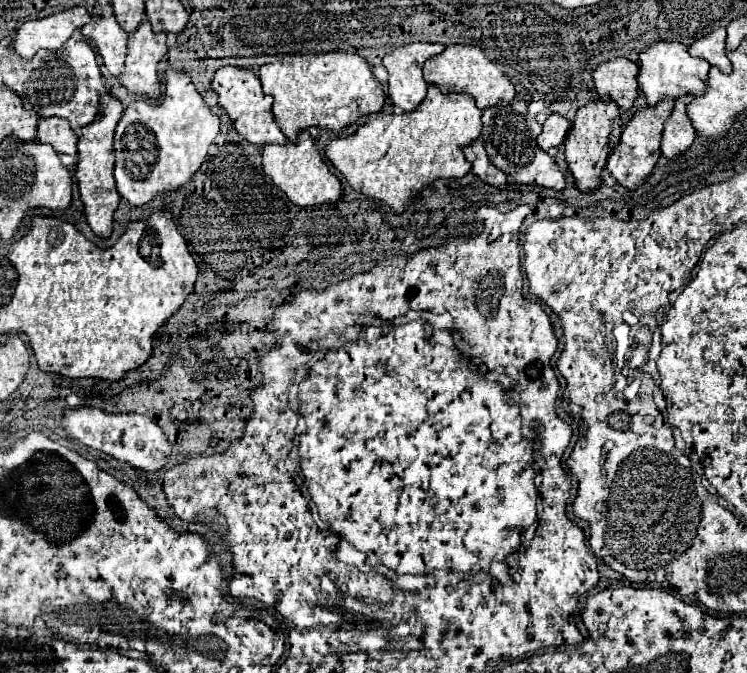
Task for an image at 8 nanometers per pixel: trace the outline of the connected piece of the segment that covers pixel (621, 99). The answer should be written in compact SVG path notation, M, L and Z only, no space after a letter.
M617 58L601 64L593 72L597 94L603 102L615 102L623 110L631 110L635 98L639 96L637 88L639 66L627 58Z

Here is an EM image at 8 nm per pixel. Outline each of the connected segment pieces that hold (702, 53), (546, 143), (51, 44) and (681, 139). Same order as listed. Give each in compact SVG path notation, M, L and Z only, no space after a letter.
M719 28L709 36L703 36L697 42L693 42L689 54L695 58L705 58L711 66L717 66L723 74L731 72L731 62L725 54L725 28Z
M551 114L543 124L543 132L537 138L537 144L547 152L549 148L557 148L565 142L571 130L571 122L559 114Z
M71 8L59 14L53 14L43 20L29 20L15 32L15 50L23 58L33 58L37 50L61 50L61 46L73 36L73 32L93 20L85 8Z
M681 96L675 102L671 118L665 122L663 130L663 142L661 142L661 154L669 160L677 158L679 154L687 152L695 140L695 128L691 120L687 118L687 104L693 100L693 96Z

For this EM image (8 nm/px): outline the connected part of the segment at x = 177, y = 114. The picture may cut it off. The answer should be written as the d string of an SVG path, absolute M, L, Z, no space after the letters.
M167 70L165 78L165 96L129 104L115 130L117 192L135 208L149 204L157 194L173 192L189 184L219 134L219 118L203 102L189 74Z

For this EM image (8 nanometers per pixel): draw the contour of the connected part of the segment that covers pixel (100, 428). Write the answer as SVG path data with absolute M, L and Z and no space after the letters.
M79 408L67 410L61 422L71 438L83 442L89 448L101 450L113 456L115 460L139 468L147 474L155 474L157 470L161 470L171 454L171 444L163 430L159 428L159 424L141 414L109 414L95 408Z

